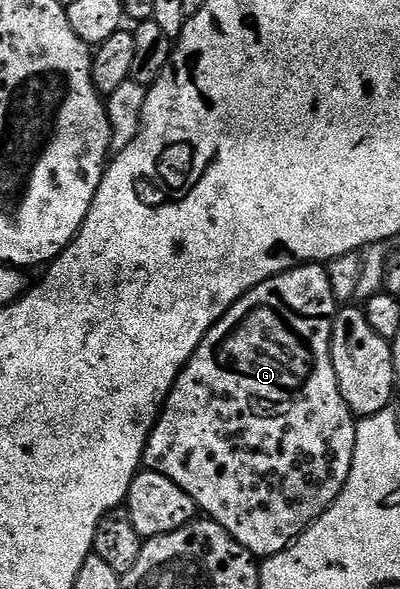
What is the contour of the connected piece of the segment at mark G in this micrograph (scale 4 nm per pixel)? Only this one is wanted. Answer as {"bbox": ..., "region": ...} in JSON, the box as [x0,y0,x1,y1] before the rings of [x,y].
{"bbox":[144,263,358,557],"region":[[[302,263],[251,289],[242,299],[235,301],[235,305],[223,313],[223,317],[208,331],[203,341],[199,341],[199,349],[195,349],[179,373],[145,446],[144,466],[175,481],[175,485],[179,485],[179,489],[183,489],[183,493],[187,493],[187,497],[191,497],[191,501],[195,501],[208,518],[223,525],[223,529],[227,529],[227,533],[231,533],[231,537],[246,547],[254,557],[277,555],[287,549],[337,500],[343,485],[347,485],[355,453],[358,420],[347,401],[343,401],[343,393],[339,393],[339,377],[335,377],[335,365],[331,357],[333,318],[338,310],[339,302],[332,291],[331,277],[320,263]]]}

